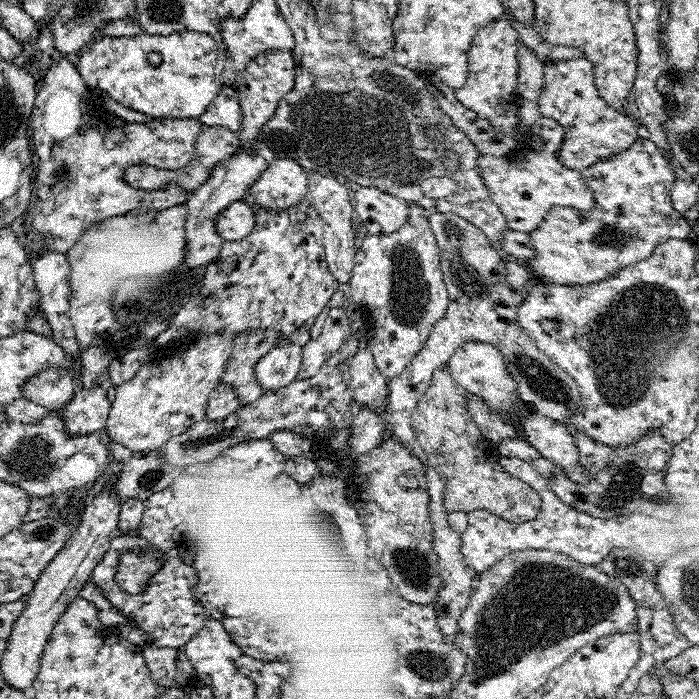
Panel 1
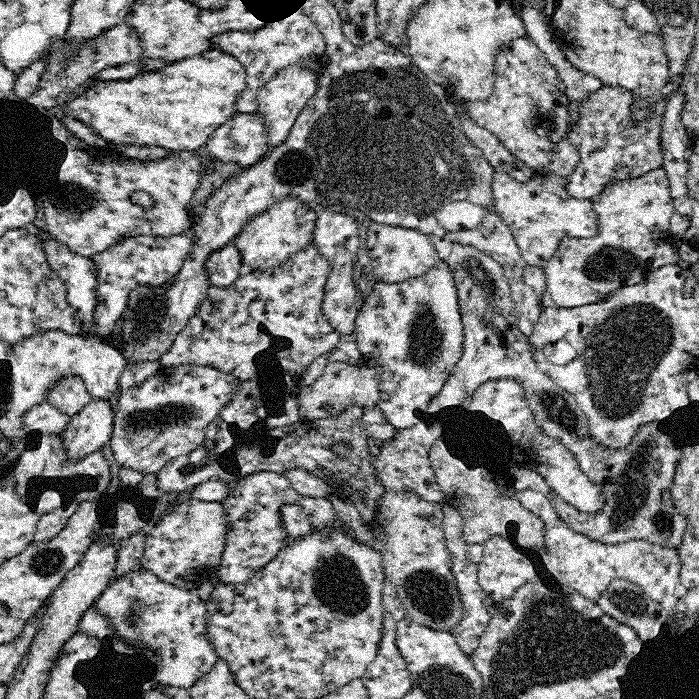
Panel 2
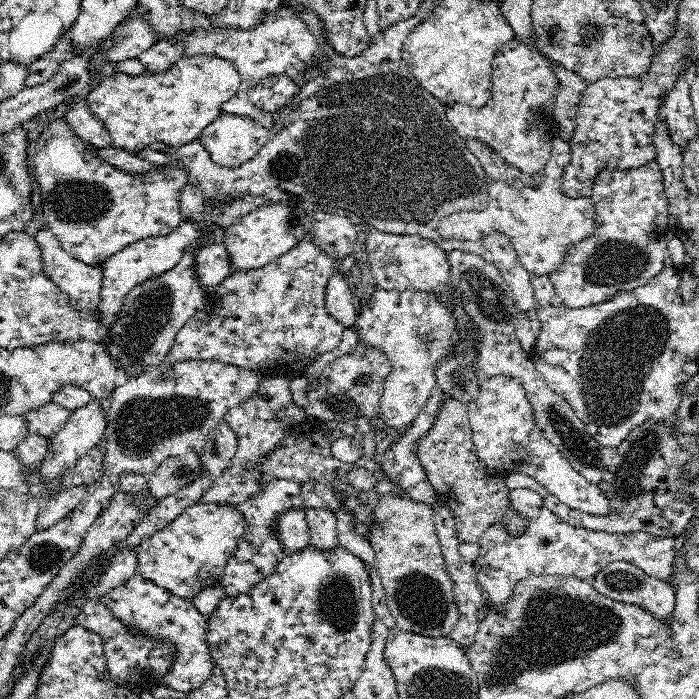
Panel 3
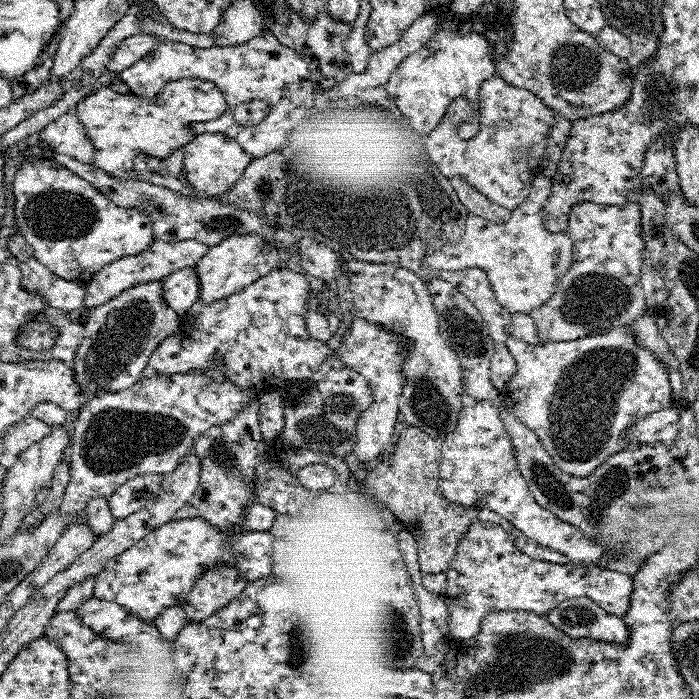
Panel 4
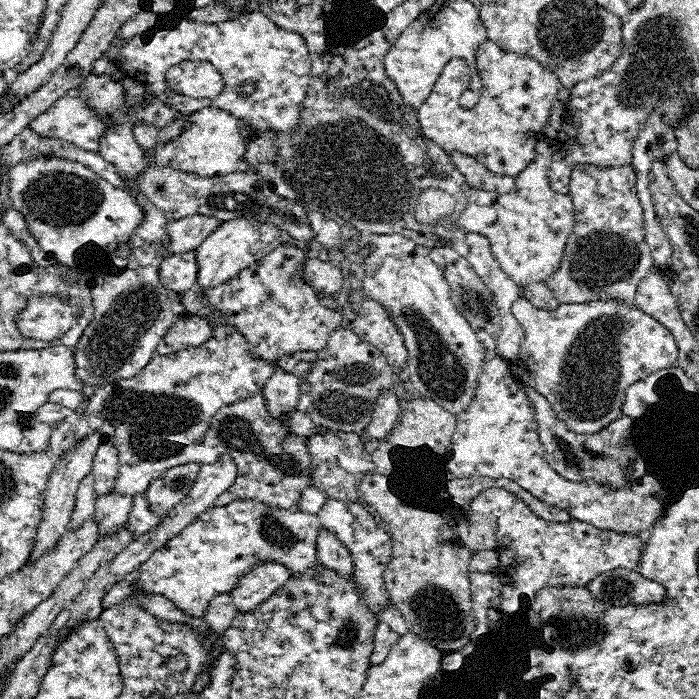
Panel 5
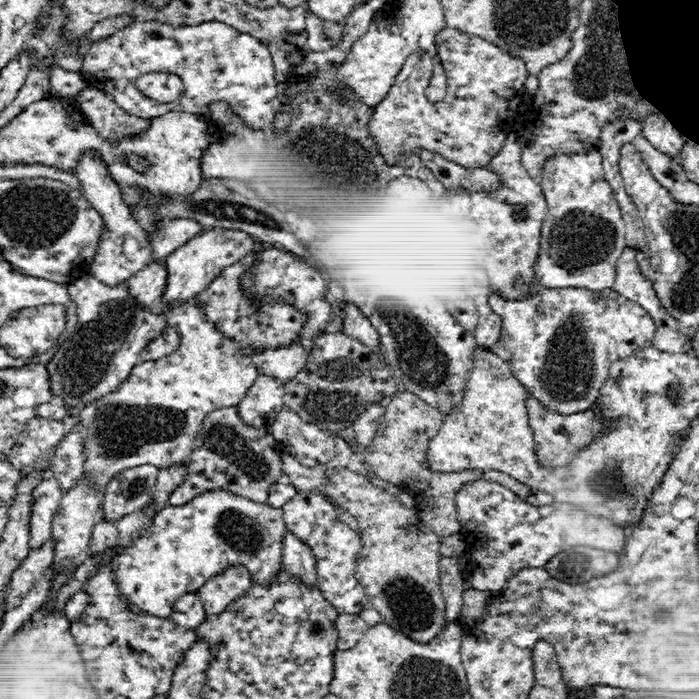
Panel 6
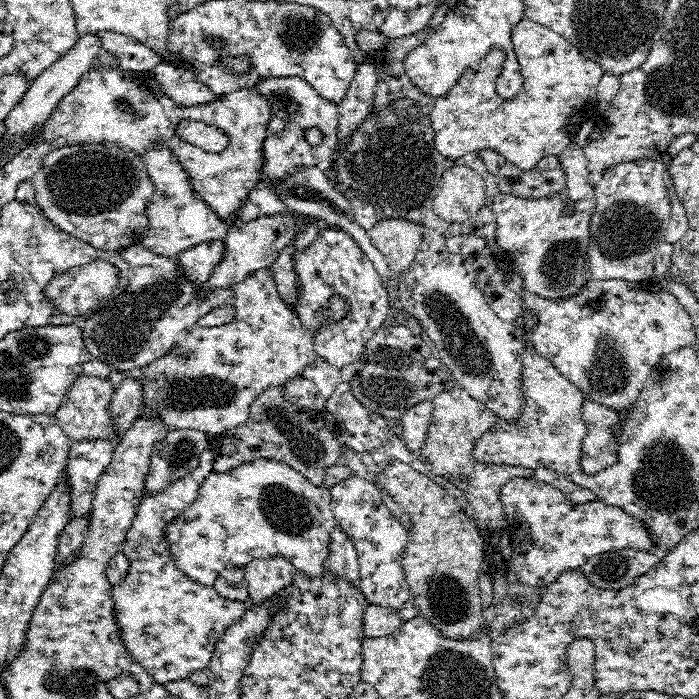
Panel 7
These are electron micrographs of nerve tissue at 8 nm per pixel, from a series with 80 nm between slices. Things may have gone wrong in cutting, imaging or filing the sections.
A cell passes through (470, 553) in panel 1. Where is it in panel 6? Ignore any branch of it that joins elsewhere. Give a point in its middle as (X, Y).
(503, 534)

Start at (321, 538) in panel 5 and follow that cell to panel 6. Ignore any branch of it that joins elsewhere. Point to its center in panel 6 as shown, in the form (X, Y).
(298, 555)

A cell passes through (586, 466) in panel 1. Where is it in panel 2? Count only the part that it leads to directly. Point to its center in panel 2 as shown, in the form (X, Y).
(635, 485)

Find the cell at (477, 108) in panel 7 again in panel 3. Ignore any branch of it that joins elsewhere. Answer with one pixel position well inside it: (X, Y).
(518, 121)

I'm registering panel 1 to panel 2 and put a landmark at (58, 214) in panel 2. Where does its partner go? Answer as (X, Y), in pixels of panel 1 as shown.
(44, 202)

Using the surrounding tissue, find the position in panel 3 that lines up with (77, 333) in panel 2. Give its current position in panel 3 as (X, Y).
(76, 336)

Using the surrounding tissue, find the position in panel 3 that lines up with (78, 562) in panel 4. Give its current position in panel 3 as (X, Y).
(111, 548)

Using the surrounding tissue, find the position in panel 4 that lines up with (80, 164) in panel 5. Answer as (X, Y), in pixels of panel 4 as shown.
(77, 182)

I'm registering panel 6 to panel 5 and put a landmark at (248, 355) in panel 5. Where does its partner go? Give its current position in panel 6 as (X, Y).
(231, 358)

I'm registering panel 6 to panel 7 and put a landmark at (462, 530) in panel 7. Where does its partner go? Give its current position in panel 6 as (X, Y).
(419, 540)

